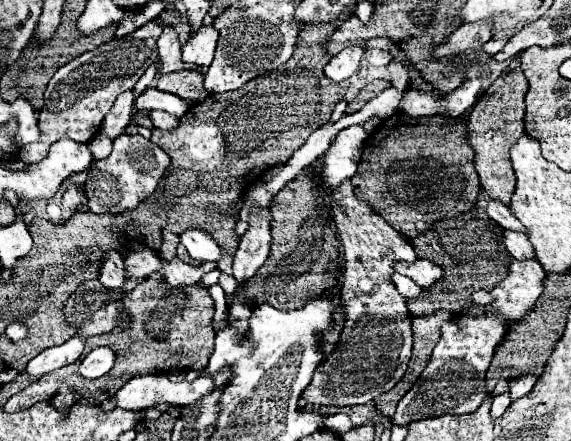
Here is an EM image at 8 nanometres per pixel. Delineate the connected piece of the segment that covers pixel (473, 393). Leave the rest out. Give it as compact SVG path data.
M514 259L508 269L508 277L500 281L490 295L494 297L492 303L484 307L480 315L452 315L452 319L444 321L440 327L440 341L436 343L428 365L412 385L412 389L400 399L396 413L392 415L392 425L408 425L412 421L440 417L440 415L462 415L472 413L480 401L488 395L484 375L494 355L496 345L506 335L508 327L516 321L522 321L526 313L534 307L536 299L544 287L544 267L538 259Z

